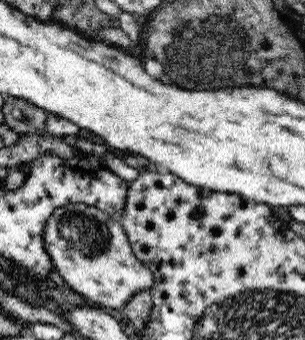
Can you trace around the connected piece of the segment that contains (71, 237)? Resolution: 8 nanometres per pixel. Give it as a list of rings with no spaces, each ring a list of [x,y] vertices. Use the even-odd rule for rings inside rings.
[[[79,203],[60,206],[54,210],[46,222],[46,228],[44,228],[44,249],[48,251],[56,271],[70,288],[82,294],[88,302],[97,308],[112,313],[122,313],[128,300],[132,298],[132,294],[150,291],[150,288],[154,286],[152,271],[134,255],[122,223],[118,221],[117,217],[102,212],[96,206]]]

